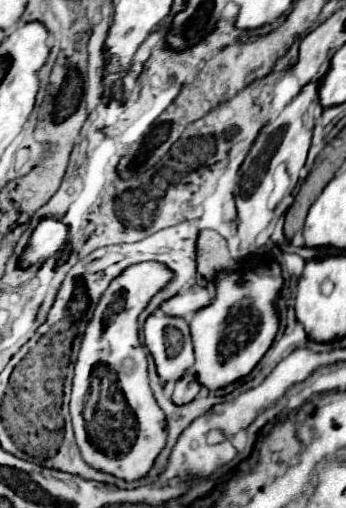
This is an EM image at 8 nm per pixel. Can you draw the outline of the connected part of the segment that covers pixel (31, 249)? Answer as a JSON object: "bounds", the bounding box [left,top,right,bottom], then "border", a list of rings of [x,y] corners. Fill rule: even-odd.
{"bounds":[20,219,68,267],"border":[[[42,219],[34,229],[24,255],[20,257],[20,267],[32,267],[38,261],[44,263],[56,251],[62,251],[66,247],[66,235],[68,227],[60,219]]]}

